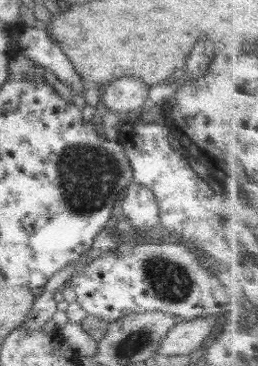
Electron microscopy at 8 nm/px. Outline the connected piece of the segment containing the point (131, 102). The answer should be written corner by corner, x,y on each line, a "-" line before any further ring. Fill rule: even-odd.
122,77
104,86
101,99
111,111
120,115
128,114
149,104
148,90
149,85
136,77

